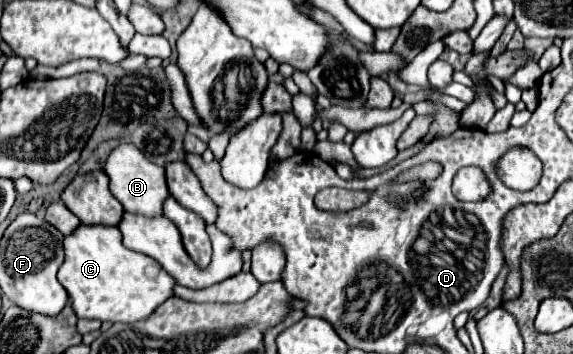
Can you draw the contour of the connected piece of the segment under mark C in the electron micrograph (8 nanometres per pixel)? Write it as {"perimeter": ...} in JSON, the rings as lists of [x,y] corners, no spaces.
{"perimeter":[[[78,226],[74,234],[64,238],[64,252],[66,260],[58,270],[58,280],[66,288],[78,318],[138,322],[174,296],[176,280],[154,258],[128,250],[122,244],[122,232],[114,226]]]}

